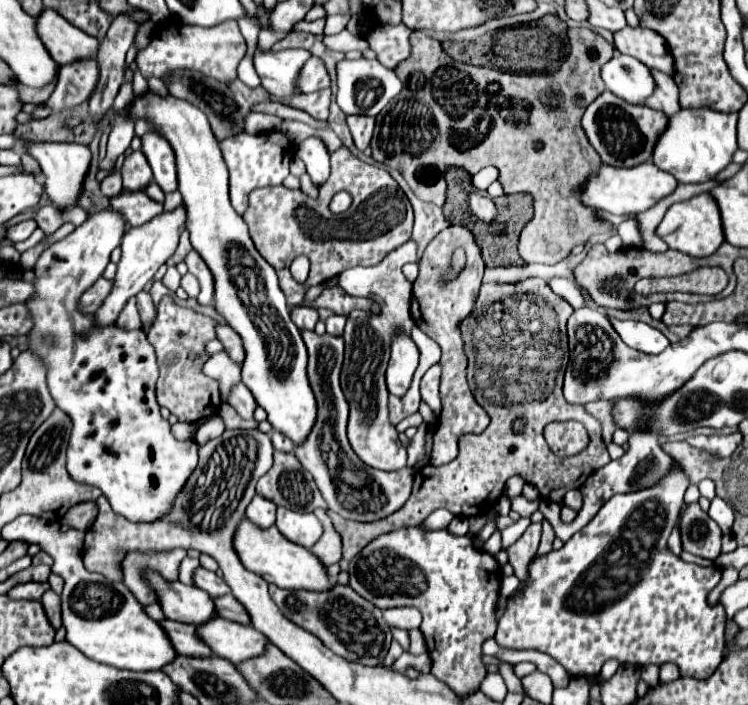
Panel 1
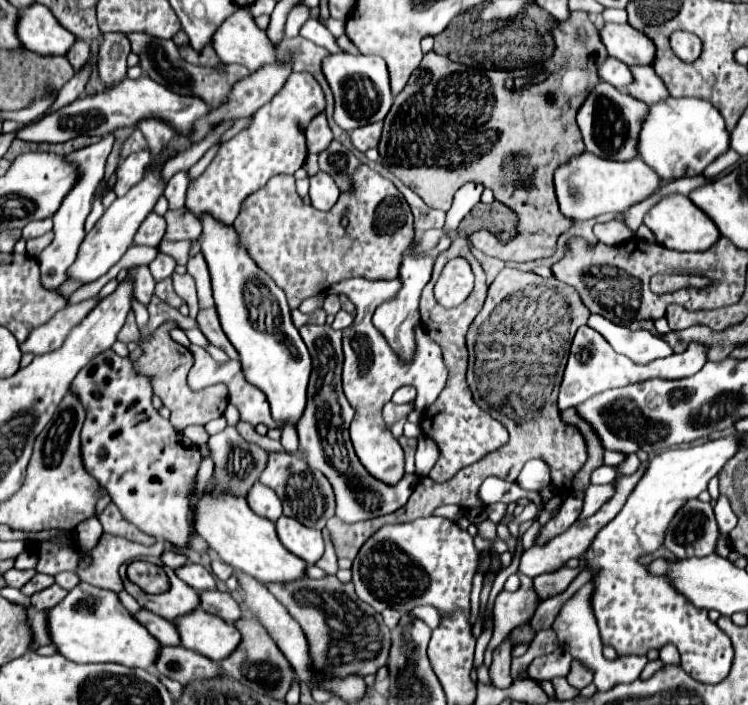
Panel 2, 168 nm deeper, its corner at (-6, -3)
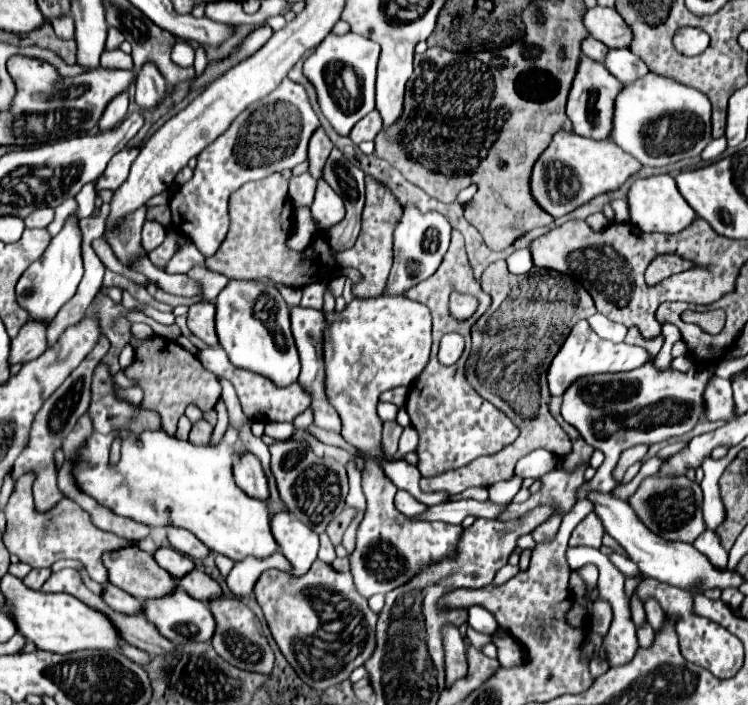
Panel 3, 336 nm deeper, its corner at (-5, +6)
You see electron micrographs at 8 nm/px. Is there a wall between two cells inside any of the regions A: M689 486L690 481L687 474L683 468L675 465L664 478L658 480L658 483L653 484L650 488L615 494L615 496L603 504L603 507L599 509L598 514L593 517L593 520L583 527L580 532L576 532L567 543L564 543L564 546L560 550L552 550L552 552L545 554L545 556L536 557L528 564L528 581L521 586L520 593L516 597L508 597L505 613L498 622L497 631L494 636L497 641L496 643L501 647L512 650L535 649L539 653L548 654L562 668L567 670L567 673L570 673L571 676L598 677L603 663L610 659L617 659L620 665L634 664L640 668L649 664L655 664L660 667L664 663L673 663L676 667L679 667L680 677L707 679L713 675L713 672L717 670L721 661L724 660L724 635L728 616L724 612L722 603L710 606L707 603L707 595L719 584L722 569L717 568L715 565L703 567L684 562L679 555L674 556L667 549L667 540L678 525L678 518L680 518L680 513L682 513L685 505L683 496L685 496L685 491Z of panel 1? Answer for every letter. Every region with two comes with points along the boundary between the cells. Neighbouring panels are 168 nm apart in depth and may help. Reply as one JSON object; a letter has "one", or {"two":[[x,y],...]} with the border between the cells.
{"A":"one"}

